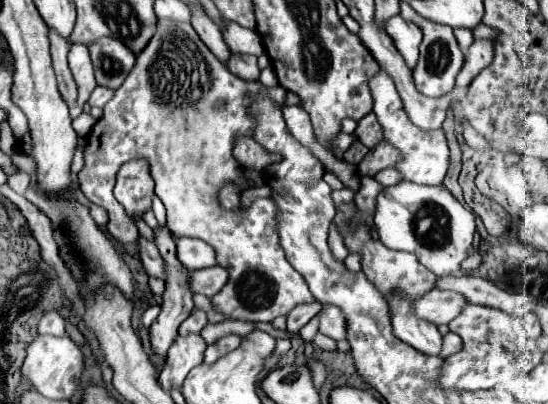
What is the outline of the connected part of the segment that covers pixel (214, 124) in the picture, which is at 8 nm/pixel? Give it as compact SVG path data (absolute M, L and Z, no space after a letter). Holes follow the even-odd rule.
M159 19L157 33L149 41L149 45L137 55L135 67L127 75L125 83L115 91L111 103L107 103L107 107L103 109L103 117L91 129L89 141L85 145L85 167L79 171L81 191L91 203L107 209L107 231L121 243L135 241L135 224L123 215L123 207L113 195L117 171L121 169L121 165L133 159L145 159L151 165L151 173L157 181L157 197L167 209L169 231L175 237L197 237L201 241L207 241L217 251L217 263L229 269L227 285L223 287L223 291L219 291L219 295L213 297L215 311L227 315L229 319L273 321L275 317L285 315L299 303L315 301L307 287L307 281L285 259L285 251L279 243L275 201L271 197L255 199L249 207L237 207L233 211L225 209L219 203L219 191L229 183L235 183L241 191L249 189L245 169L235 159L233 147L237 139L255 135L255 127L259 125L259 121L257 115L251 111L253 103L259 95L265 95L275 101L277 107L283 107L285 93L287 91L281 85L265 87L259 81L247 83L235 77L225 63L217 61L217 57L199 39L191 25ZM219 101L223 101L223 107L217 107Z

